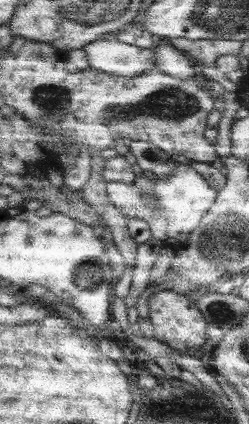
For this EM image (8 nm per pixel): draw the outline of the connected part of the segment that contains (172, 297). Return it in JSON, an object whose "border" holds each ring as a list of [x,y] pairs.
{"border":[[[163,290],[153,293],[146,300],[148,300],[149,319],[153,325],[156,340],[159,339],[181,354],[191,355],[193,351],[201,352],[207,339],[210,323],[189,295],[185,296],[172,290]]]}

